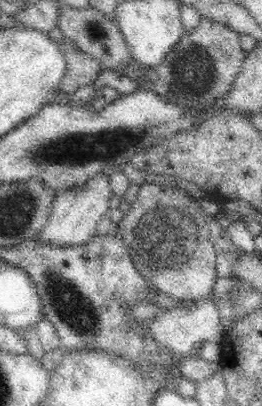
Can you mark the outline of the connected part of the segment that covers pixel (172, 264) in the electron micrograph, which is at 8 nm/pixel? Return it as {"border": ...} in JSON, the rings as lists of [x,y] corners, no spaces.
{"border":[[[148,183],[116,228],[141,275],[175,300],[197,301],[206,298],[216,281],[217,252],[206,220],[201,202],[185,191]]]}

